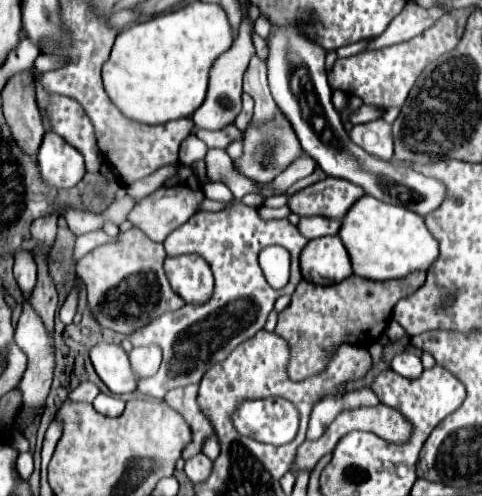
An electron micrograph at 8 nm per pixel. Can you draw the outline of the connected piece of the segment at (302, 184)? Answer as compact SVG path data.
M316 168L316 170L314 170L314 174L310 174L310 176L302 178L302 180L298 180L296 184L292 184L292 186L288 188L288 194L294 194L296 190L302 190L302 188L306 188L306 186L310 186L310 184L314 184L314 182L322 180L322 178L326 178L326 174L324 174L320 168Z

